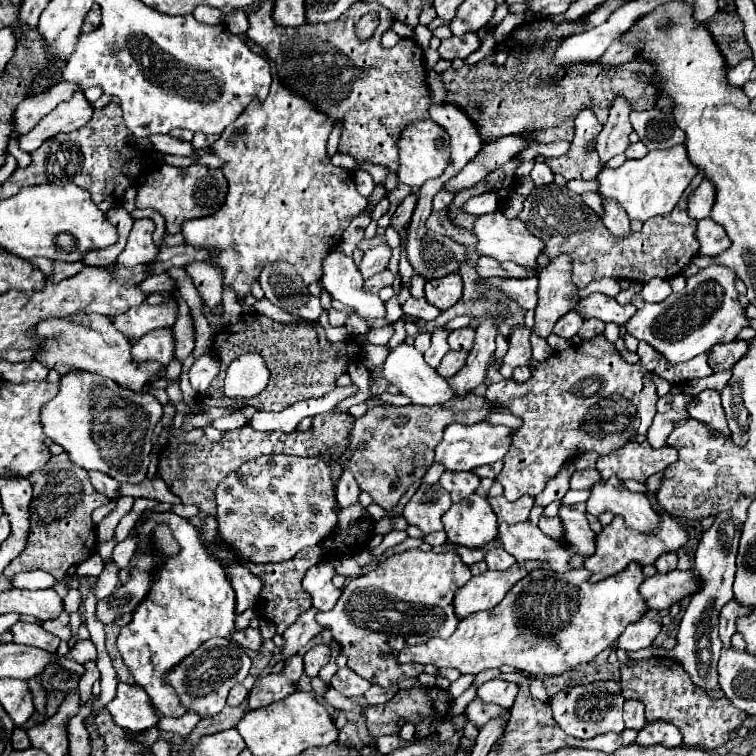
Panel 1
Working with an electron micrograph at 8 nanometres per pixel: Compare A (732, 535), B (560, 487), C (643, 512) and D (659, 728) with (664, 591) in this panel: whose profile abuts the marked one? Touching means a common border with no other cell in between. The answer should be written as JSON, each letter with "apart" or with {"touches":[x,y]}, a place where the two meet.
{"A":{"touches":[697,580]},"B":"apart","C":"apart","D":"apart"}

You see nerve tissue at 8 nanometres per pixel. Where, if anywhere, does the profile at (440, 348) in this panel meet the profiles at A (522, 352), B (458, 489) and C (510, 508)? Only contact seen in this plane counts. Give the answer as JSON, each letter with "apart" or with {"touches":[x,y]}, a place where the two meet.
{"A":"apart","B":"apart","C":"apart"}

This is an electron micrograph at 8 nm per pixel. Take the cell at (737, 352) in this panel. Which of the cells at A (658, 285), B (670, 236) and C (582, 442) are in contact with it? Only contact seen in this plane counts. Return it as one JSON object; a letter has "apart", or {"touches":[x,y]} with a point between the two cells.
{"A":"apart","B":"apart","C":{"touches":[708,363]}}

